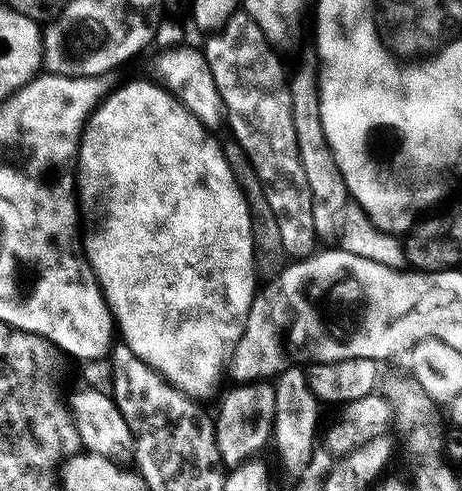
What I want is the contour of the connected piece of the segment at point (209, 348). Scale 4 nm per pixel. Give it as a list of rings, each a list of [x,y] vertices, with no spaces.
[[[151,81],[151,82],[127,82],[127,83],[125,83],[125,84],[124,84],[124,86],[119,86],[119,85],[116,85],[116,86],[115,86],[115,87],[114,87],[114,89],[112,89],[112,91],[111,91],[111,93],[110,93],[110,94],[108,94],[108,95],[107,95],[107,97],[106,97],[106,98],[104,98],[104,99],[103,99],[103,101],[102,101],[102,102],[100,102],[100,103],[99,103],[99,105],[98,105],[98,106],[96,106],[96,107],[95,107],[95,110],[94,110],[94,112],[93,112],[93,113],[92,113],[92,114],[91,114],[91,118],[90,118],[90,119],[89,119],[89,120],[88,120],[88,121],[87,121],[87,126],[86,126],[86,127],[85,127],[85,128],[84,128],[84,129],[83,129],[83,139],[82,139],[82,140],[81,140],[81,141],[80,141],[80,142],[79,142],[79,157],[78,157],[78,159],[77,159],[77,201],[78,201],[78,203],[79,203],[79,208],[80,208],[80,211],[81,211],[81,245],[82,245],[82,247],[83,247],[83,256],[84,256],[84,258],[86,258],[86,259],[87,259],[87,263],[88,263],[88,264],[90,264],[90,265],[91,265],[91,270],[92,270],[92,271],[93,271],[93,273],[94,273],[94,274],[95,274],[95,278],[96,278],[96,280],[97,280],[97,281],[98,281],[98,282],[99,282],[99,291],[101,291],[101,293],[103,293],[103,299],[105,299],[105,301],[107,301],[107,306],[108,306],[108,308],[109,308],[109,309],[111,309],[111,316],[112,316],[112,319],[113,319],[113,322],[114,322],[114,325],[115,325],[115,326],[116,326],[116,327],[117,327],[117,334],[118,334],[118,337],[119,337],[119,334],[120,334],[120,336],[121,336],[121,337],[123,337],[123,338],[120,338],[120,339],[121,339],[121,342],[122,342],[122,345],[124,345],[124,346],[128,346],[128,347],[129,347],[129,348],[130,348],[130,350],[132,350],[132,351],[133,351],[133,353],[135,353],[135,355],[136,355],[136,356],[137,356],[137,357],[139,357],[139,359],[141,359],[141,360],[142,360],[142,361],[143,361],[143,362],[144,362],[144,363],[145,363],[145,364],[149,364],[149,365],[150,365],[150,366],[151,366],[151,367],[152,367],[152,368],[154,368],[154,370],[156,370],[156,371],[157,371],[157,373],[158,373],[158,374],[160,374],[160,375],[161,375],[161,376],[162,376],[162,377],[163,377],[163,378],[164,378],[164,380],[166,380],[166,381],[167,381],[167,382],[168,382],[168,383],[169,383],[169,384],[170,384],[170,385],[171,385],[171,386],[175,386],[175,387],[177,387],[177,388],[178,388],[178,390],[180,390],[180,391],[181,391],[181,393],[182,393],[182,394],[186,394],[186,395],[187,395],[187,397],[188,397],[188,398],[194,398],[194,399],[196,399],[196,400],[204,400],[204,399],[203,399],[203,398],[211,398],[211,397],[213,397],[213,396],[214,396],[214,394],[215,394],[215,389],[217,389],[217,388],[218,388],[218,386],[219,386],[219,381],[221,381],[221,380],[222,380],[222,378],[223,378],[223,374],[224,374],[224,378],[225,378],[225,371],[226,371],[226,370],[227,370],[227,369],[228,369],[228,366],[229,366],[229,363],[230,363],[230,361],[231,361],[231,356],[232,356],[232,354],[233,354],[233,352],[234,352],[234,348],[235,348],[235,346],[236,346],[236,344],[238,344],[238,341],[239,341],[239,340],[241,340],[241,336],[242,336],[242,335],[243,335],[243,329],[244,329],[244,328],[245,328],[245,326],[246,326],[246,318],[247,318],[247,317],[248,317],[248,316],[249,316],[249,312],[250,312],[250,306],[251,306],[251,305],[252,305],[252,304],[253,304],[253,302],[254,302],[254,298],[255,298],[255,296],[256,296],[256,293],[257,293],[257,285],[256,285],[256,286],[255,286],[255,282],[256,282],[256,283],[257,283],[257,275],[256,275],[256,272],[255,272],[255,253],[254,253],[254,252],[253,252],[253,232],[252,232],[252,231],[251,231],[251,213],[250,213],[250,212],[249,212],[249,208],[248,208],[248,207],[247,207],[247,198],[246,198],[246,196],[244,196],[244,194],[243,194],[243,193],[242,193],[242,192],[241,192],[241,188],[240,188],[240,187],[239,187],[239,185],[238,185],[238,184],[237,184],[237,180],[236,180],[236,179],[235,179],[235,177],[234,177],[234,176],[233,176],[233,172],[232,172],[232,171],[231,171],[231,165],[230,165],[230,164],[228,164],[228,163],[227,163],[227,157],[226,157],[226,156],[224,156],[224,154],[223,154],[223,146],[222,146],[222,145],[221,145],[221,142],[218,142],[218,140],[217,140],[217,139],[215,139],[215,137],[216,137],[216,135],[215,135],[215,134],[214,134],[214,133],[212,133],[212,131],[210,131],[210,130],[208,130],[208,129],[207,129],[207,127],[206,127],[206,126],[202,126],[202,124],[201,124],[201,123],[200,123],[200,122],[199,122],[199,121],[198,121],[198,120],[197,120],[197,116],[193,116],[193,112],[189,112],[189,111],[188,111],[188,110],[186,110],[186,108],[184,108],[184,106],[182,106],[182,105],[181,105],[181,103],[180,103],[180,102],[179,102],[179,101],[177,101],[177,99],[175,99],[175,98],[174,98],[174,96],[173,96],[173,95],[171,95],[171,94],[170,94],[170,93],[169,93],[169,92],[168,92],[168,91],[167,91],[167,90],[164,90],[164,89],[163,89],[163,87],[162,87],[162,86],[160,86],[160,85],[158,85],[158,84],[156,84],[156,83],[155,83],[155,82],[154,82],[154,81]]]

